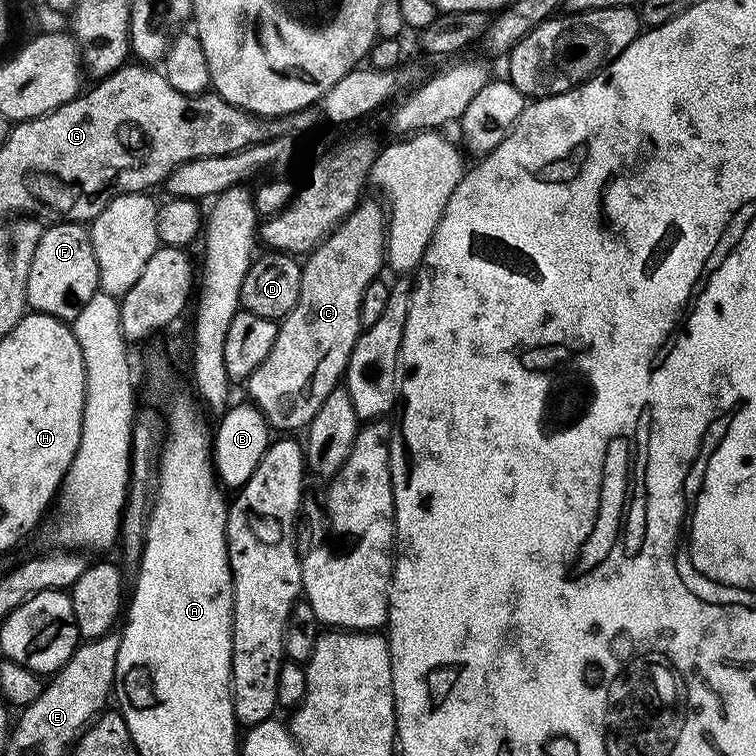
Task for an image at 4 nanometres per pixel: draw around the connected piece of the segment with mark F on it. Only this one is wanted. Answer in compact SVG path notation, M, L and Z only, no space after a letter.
M56 222L45 227L30 262L30 276L26 278L27 307L70 322L78 318L82 306L98 291L98 258L94 258L91 231L80 222Z

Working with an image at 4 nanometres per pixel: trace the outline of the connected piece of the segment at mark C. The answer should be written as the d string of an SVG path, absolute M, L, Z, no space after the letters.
M365 199L318 247L307 253L302 264L302 294L298 298L298 306L294 306L294 310L290 310L290 314L279 321L274 346L270 346L266 362L262 362L262 366L258 366L258 370L254 370L254 374L250 374L246 381L247 399L260 409L273 429L281 428L284 431L281 433L284 434L295 433L292 432L295 428L307 429L314 414L318 414L318 406L322 406L322 402L326 402L326 397L330 395L330 390L337 388L343 381L354 342L362 331L362 294L366 294L366 286L381 275L380 267L385 267L387 247L388 218L385 205L383 208L382 205Z

